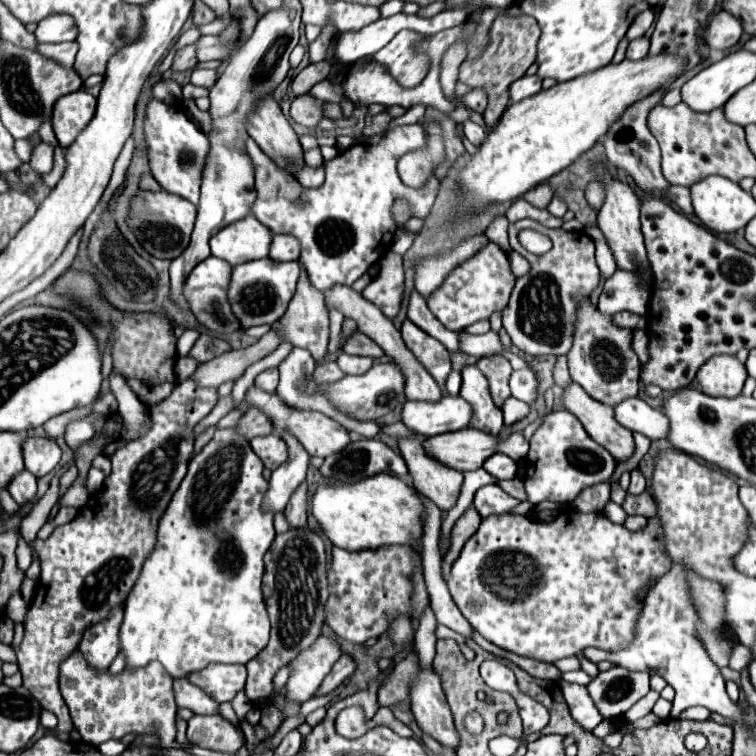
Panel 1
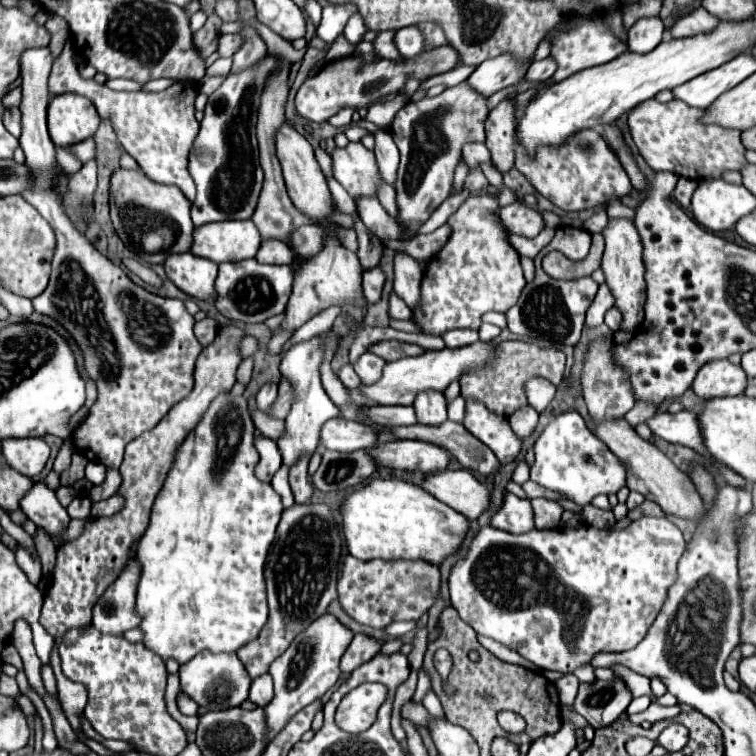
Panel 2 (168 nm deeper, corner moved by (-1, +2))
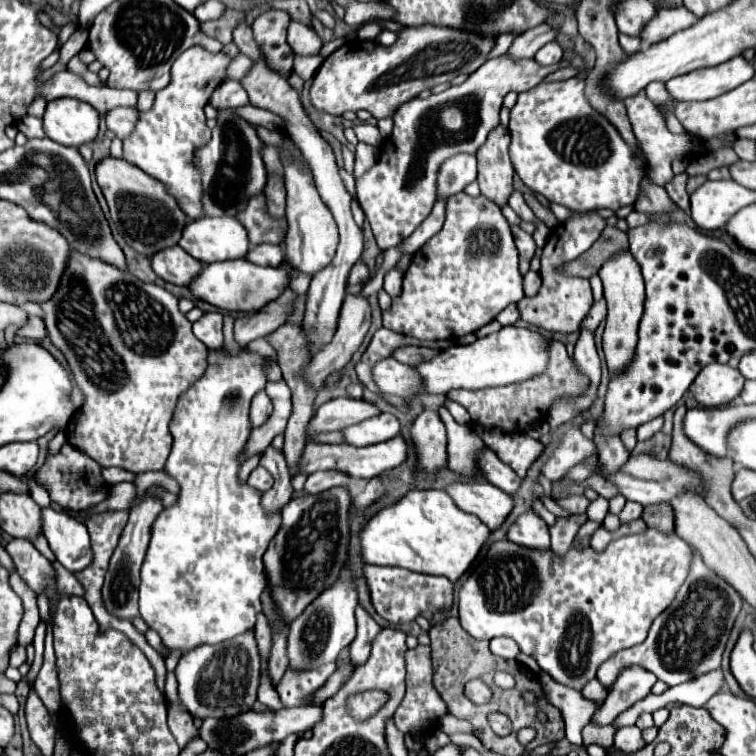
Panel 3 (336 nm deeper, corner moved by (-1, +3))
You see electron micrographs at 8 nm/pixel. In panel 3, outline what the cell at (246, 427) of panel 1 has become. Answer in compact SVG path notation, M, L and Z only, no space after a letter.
M348 293L348 295L344 297L344 305L342 305L342 309L340 309L338 329L336 329L336 333L334 333L334 339L330 341L330 345L324 345L324 347L312 357L312 361L308 363L308 367L306 367L306 371L304 371L304 377L306 377L306 381L310 383L310 387L320 389L320 387L324 385L326 377L328 377L332 371L342 369L342 367L352 359L352 355L356 353L356 349L360 347L360 343L364 341L368 329L370 329L370 303L368 303L368 299L362 297L360 293L356 293L356 295Z

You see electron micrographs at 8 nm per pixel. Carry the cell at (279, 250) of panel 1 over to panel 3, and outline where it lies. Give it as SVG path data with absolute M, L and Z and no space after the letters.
M262 243L262 245L256 245L254 249L250 249L246 253L246 259L250 263L256 263L256 265L274 265L274 267L278 267L284 261L284 251L282 251L280 245Z

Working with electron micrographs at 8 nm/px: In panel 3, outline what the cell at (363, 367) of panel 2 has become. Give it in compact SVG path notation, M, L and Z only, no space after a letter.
M390 357L380 361L372 373L382 393L398 395L402 399L414 399L414 389L418 389L418 373L414 373L412 367Z

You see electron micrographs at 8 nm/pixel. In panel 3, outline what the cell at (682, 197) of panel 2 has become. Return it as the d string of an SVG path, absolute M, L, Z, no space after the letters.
M682 173L682 175L676 175L668 185L666 185L666 191L670 195L670 199L682 209L682 211L690 211L690 199L688 199L688 193L686 193L686 181L688 181L688 175Z

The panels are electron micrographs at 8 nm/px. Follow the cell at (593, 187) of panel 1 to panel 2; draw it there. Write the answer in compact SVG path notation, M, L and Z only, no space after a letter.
M612 198L608 202L608 216L610 218L614 218L614 216L630 216L630 218L634 218L634 210L628 208L628 206L624 206L618 198Z

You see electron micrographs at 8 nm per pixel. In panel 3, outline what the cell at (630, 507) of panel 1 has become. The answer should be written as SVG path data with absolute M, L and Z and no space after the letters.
M668 503L644 507L642 519L652 529L660 529L664 533L672 533L674 531L674 509L670 509Z

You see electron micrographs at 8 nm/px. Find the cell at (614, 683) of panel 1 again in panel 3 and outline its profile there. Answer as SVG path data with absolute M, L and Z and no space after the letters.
M538 673L538 683L542 685L542 693L546 693L546 701L558 707L562 719L566 723L566 739L572 745L582 745L582 727L592 719L594 711L600 707L592 701L586 701L580 691L570 689L566 685L558 685L548 673Z

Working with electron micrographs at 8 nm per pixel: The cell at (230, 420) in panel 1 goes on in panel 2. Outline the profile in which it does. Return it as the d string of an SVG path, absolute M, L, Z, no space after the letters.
M255 410L251 417L253 423L256 424L256 428L260 430L260 434L270 436L272 440L278 440L278 436L284 432L284 422L278 422L276 418L266 416L262 410Z

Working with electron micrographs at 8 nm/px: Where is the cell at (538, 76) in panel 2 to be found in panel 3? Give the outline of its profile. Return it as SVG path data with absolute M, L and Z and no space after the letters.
M552 41L552 43L546 43L542 49L538 49L538 53L534 55L534 59L540 63L540 65L552 65L552 63L558 63L562 59L562 47Z

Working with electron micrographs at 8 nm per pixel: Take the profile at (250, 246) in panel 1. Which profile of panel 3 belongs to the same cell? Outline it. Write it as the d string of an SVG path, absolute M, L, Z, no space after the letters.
M200 217L186 225L178 245L200 263L214 263L244 257L250 241L234 217Z

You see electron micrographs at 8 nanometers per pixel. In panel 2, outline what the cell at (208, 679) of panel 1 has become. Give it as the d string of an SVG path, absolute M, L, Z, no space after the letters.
M200 652L190 662L180 666L180 688L186 692L194 702L208 710L222 710L240 706L248 698L250 676L236 654L210 654Z

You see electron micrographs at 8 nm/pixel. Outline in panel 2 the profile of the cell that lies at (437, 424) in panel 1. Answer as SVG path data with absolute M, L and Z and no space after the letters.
M372 406L366 410L368 418L390 426L410 426L416 424L416 410L412 406Z

